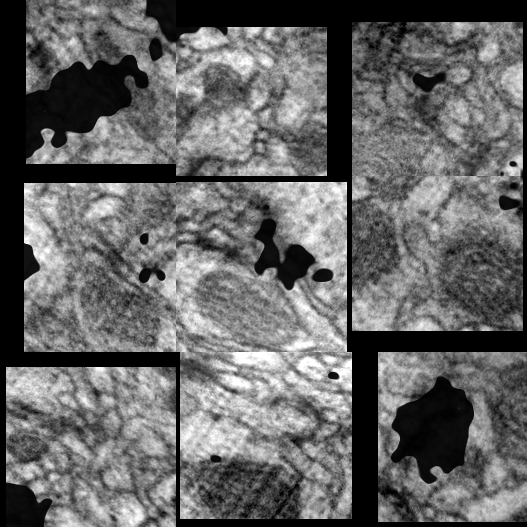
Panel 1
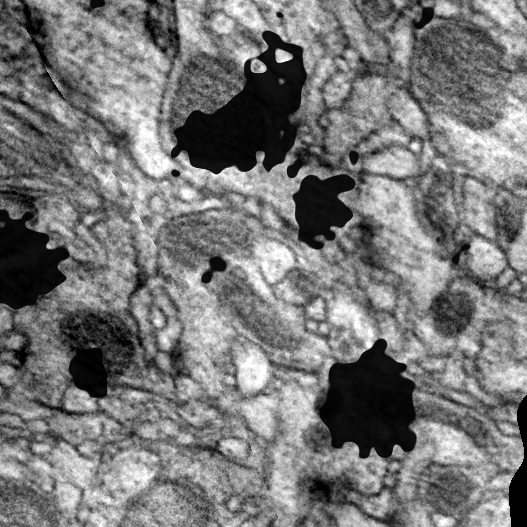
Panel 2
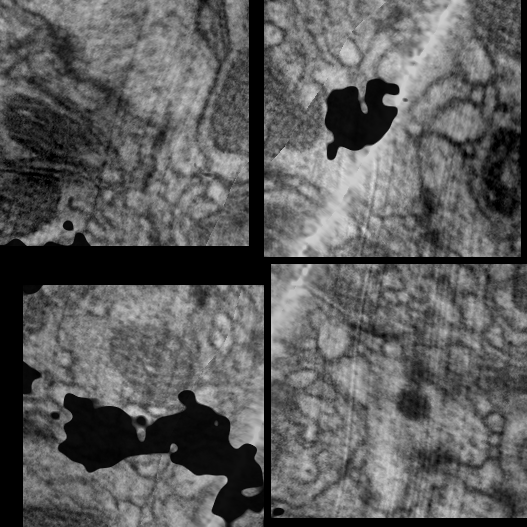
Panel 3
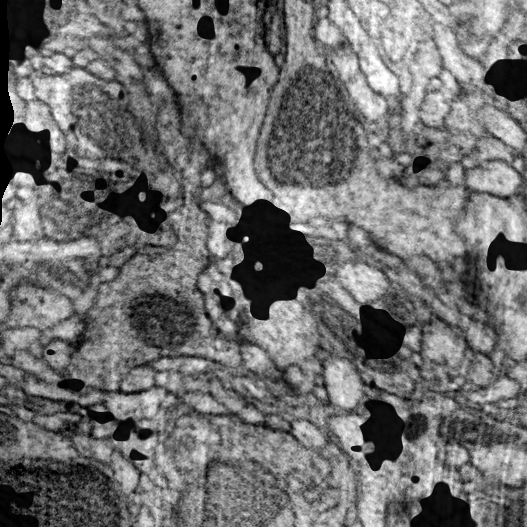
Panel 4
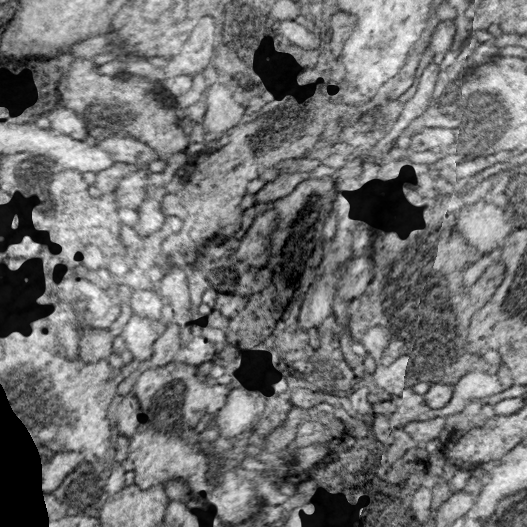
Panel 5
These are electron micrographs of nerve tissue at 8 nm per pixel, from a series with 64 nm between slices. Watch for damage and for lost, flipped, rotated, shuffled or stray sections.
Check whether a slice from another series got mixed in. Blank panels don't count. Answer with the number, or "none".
none

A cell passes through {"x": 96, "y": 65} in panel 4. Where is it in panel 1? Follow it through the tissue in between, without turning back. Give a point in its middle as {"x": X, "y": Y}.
{"x": 215, "y": 235}

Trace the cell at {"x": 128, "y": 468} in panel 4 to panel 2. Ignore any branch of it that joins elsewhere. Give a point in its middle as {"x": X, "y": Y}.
{"x": 68, "y": 497}

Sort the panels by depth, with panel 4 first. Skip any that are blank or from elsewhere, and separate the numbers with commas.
4, 2, 3, 1, 5

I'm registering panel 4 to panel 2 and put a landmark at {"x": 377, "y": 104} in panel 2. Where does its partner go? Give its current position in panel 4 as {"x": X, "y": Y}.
{"x": 476, "y": 123}

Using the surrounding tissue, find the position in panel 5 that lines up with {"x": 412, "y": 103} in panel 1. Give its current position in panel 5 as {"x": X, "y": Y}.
{"x": 351, "y": 424}

